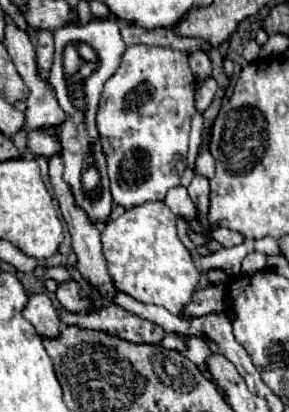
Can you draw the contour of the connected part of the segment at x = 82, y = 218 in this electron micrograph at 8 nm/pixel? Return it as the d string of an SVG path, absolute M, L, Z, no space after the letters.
M55 154L55 156L49 156L47 158L49 162L49 180L51 180L51 186L53 186L53 192L59 200L59 208L61 208L61 214L69 226L69 232L71 232L71 238L73 238L73 250L77 254L77 268L81 270L81 274L101 290L101 296L103 298L111 298L111 294L115 294L115 286L111 282L111 276L107 274L107 262L103 258L103 250L101 250L101 240L99 240L99 224L95 224L89 214L77 206L75 202L75 196L69 188L69 184L63 180L63 160L61 160L61 154Z

